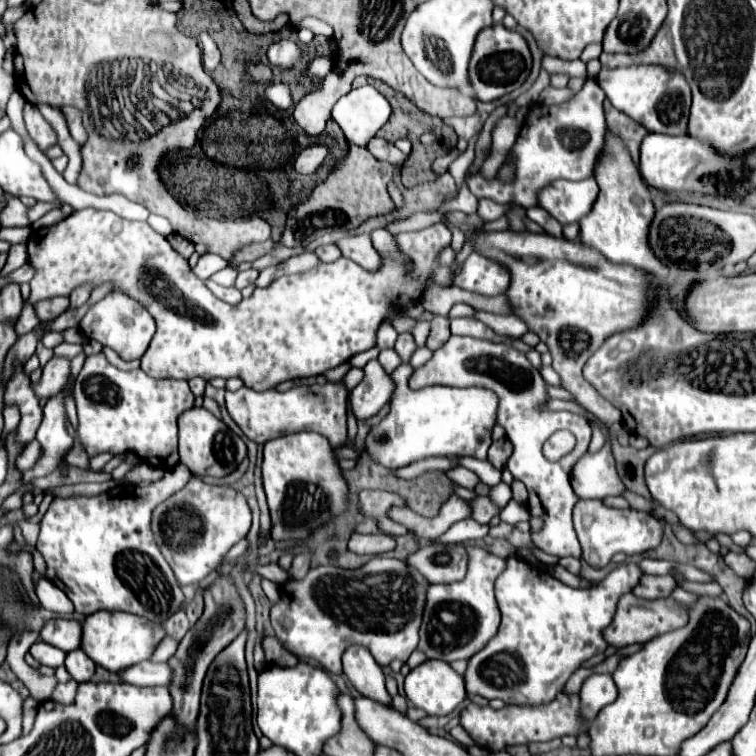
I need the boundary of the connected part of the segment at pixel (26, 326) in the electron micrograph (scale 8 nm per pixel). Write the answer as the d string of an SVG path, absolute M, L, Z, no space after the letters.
M21 315L19 321L17 321L17 325L15 325L15 331L17 331L19 335L25 335L25 333L29 333L31 329L35 329L37 325L39 325L39 317L37 317L37 315Z

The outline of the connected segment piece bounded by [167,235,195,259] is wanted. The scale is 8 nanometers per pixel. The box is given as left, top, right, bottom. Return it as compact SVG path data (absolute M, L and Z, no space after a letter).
M169 235L167 237L167 241L171 243L171 247L179 253L179 255L183 255L185 259L189 259L191 255L193 255L193 251L195 251L195 245L193 243L189 243L189 241L185 241L183 237L179 237L179 235Z

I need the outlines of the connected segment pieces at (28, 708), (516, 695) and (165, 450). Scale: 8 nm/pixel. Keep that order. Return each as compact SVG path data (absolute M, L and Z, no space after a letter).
M28 697L24 700L23 703L23 735L27 735L34 724L35 717L37 714L39 702L37 702L32 697Z
M515 555L505 557L505 569L495 581L495 595L503 615L501 627L489 645L469 659L467 693L501 699L509 705L551 703L587 659L609 647L603 631L615 617L619 597L633 591L641 575L637 563L621 563L597 585L573 589Z
M97 353L85 359L73 395L79 411L77 437L85 445L89 457L105 451L113 455L131 451L149 465L165 471L179 463L177 417L195 403L195 395L187 381L153 379L141 369L121 371L113 367L103 353Z

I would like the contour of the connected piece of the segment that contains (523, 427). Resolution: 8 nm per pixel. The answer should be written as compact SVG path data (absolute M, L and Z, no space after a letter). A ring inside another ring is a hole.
M451 335L451 339L437 351L433 351L433 357L423 367L415 369L409 379L411 389L423 389L427 385L449 385L449 383L455 383L455 387L487 387L499 395L497 423L503 425L507 439L513 443L513 455L507 461L507 469L513 473L515 479L525 483L529 491L529 513L539 515L545 521L543 529L533 535L535 547L557 557L581 557L581 545L577 541L571 515L579 497L573 493L569 477L577 459L588 450L592 436L590 422L585 417L569 411L539 413L535 407L547 401L545 381L539 375L539 371L527 361L525 355L507 343L491 343L485 339ZM559 429L573 431L573 435L577 437L577 445L561 461L551 463L543 457L541 447Z

